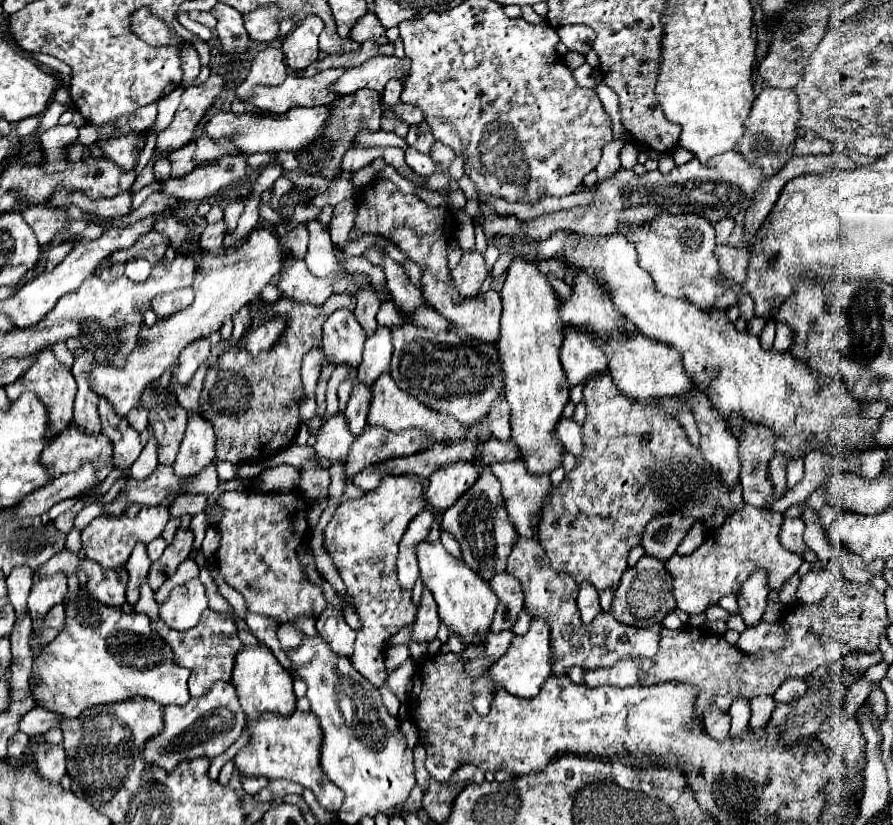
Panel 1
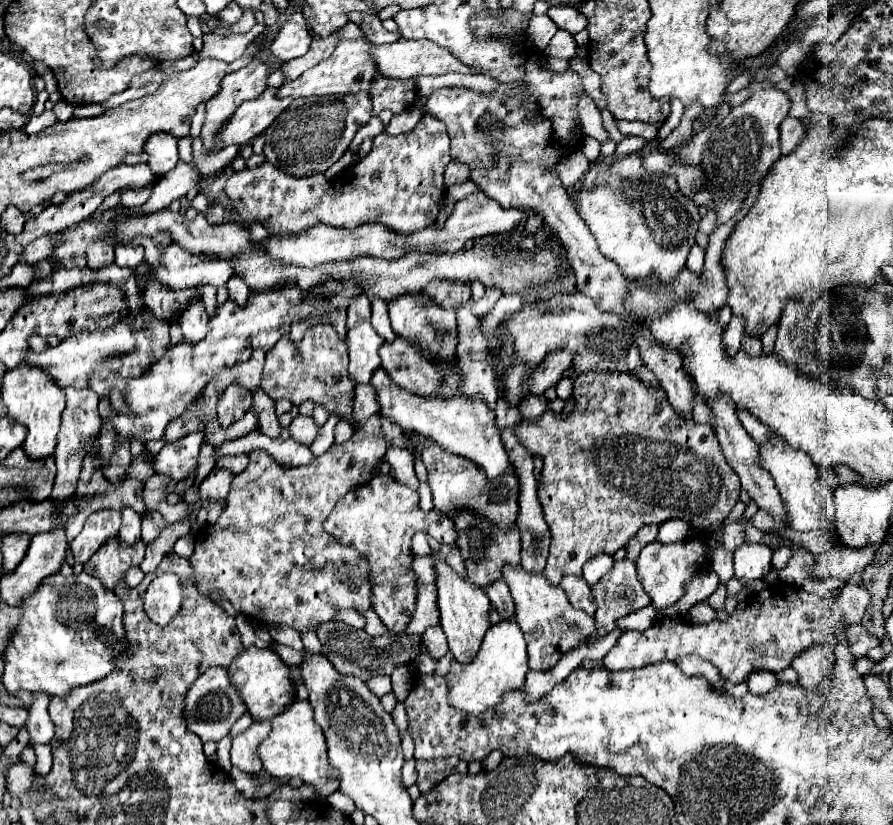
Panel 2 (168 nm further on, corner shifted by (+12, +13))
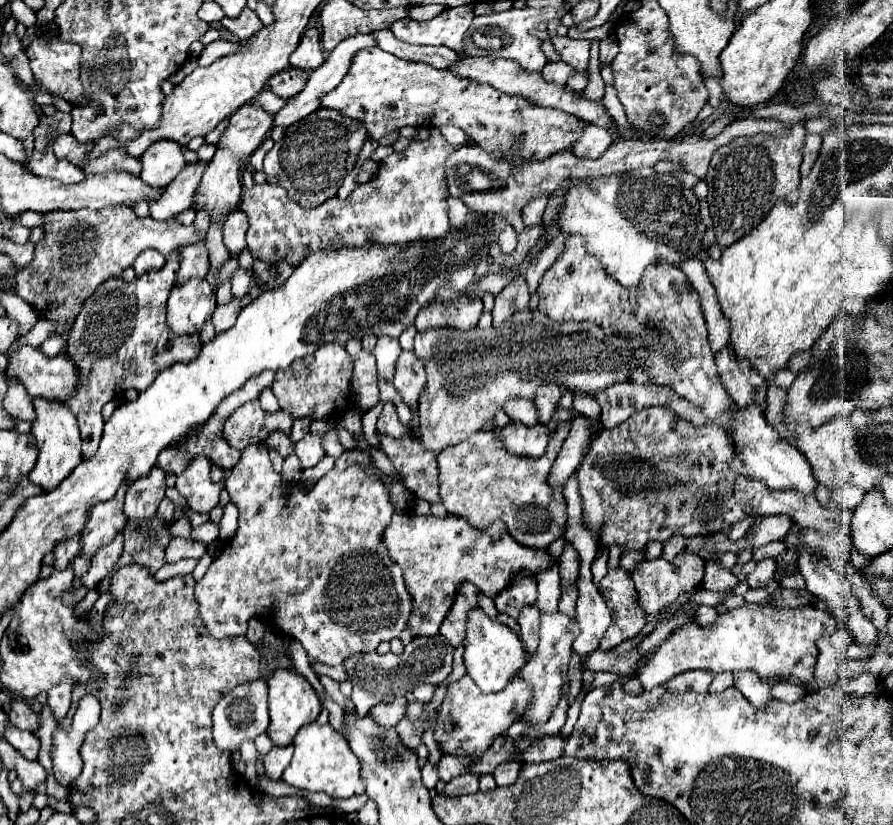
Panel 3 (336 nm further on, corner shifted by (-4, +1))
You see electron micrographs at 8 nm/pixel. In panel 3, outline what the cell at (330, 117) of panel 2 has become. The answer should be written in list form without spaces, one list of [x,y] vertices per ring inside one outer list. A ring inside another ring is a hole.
[[[320,108],[304,120],[286,128],[286,134],[264,158],[264,174],[268,184],[278,184],[288,192],[288,198],[300,206],[318,206],[336,196],[344,176],[356,166],[362,144],[368,140],[366,126],[338,114],[336,110]]]

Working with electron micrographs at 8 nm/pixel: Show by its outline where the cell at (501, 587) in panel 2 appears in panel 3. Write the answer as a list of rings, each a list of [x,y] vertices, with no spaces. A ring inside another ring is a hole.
[[[528,606],[520,612],[520,618],[518,618],[518,624],[520,624],[520,638],[526,646],[526,652],[534,654],[536,648],[538,648],[538,638],[540,638],[540,612],[536,606]]]

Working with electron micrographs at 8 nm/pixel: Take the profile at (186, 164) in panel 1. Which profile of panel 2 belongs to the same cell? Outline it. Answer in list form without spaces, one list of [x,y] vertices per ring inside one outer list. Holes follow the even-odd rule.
[[[158,132],[156,136],[150,136],[148,144],[144,146],[150,160],[150,168],[152,172],[156,172],[158,176],[164,176],[166,172],[170,172],[176,166],[178,160],[178,148],[176,148],[176,138],[164,132]]]

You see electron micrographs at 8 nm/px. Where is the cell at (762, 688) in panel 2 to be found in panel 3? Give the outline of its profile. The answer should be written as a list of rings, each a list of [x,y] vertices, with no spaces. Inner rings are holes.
[[[734,672],[734,688],[756,708],[764,708],[770,702],[770,684],[764,684],[754,672]]]

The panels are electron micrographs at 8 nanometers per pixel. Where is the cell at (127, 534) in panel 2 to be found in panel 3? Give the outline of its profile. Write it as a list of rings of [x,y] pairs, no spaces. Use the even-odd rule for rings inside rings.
[[[150,472],[142,476],[128,488],[124,512],[128,518],[150,518],[156,514],[160,500],[164,498],[166,490],[166,474],[164,472]]]

